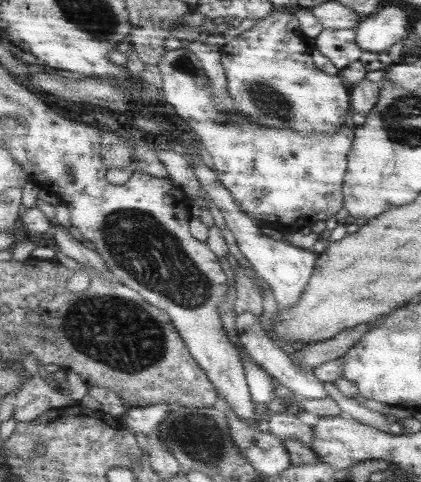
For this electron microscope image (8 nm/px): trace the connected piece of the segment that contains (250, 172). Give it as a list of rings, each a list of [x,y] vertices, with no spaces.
[[[186,47],[176,50],[169,50],[164,55],[163,61],[159,63],[158,68],[162,78],[162,91],[164,101],[173,106],[175,110],[175,116],[184,119],[195,133],[195,136],[199,138],[200,143],[203,143],[203,148],[206,151],[206,157],[209,160],[213,169],[215,169],[218,179],[229,190],[229,195],[237,203],[243,213],[247,214],[255,223],[259,223],[262,227],[267,225],[279,225],[279,227],[287,227],[289,231],[293,233],[298,232],[301,227],[310,227],[316,221],[324,221],[331,215],[335,215],[342,207],[342,179],[346,168],[345,161],[346,155],[352,144],[354,133],[345,126],[345,123],[336,131],[331,131],[325,135],[297,135],[293,133],[287,127],[281,127],[281,129],[267,129],[267,127],[261,127],[253,121],[247,121],[245,116],[237,111],[235,107],[232,107],[231,111],[220,111],[220,107],[216,105],[215,91],[212,91],[212,80],[205,74],[205,67],[201,64],[201,61],[196,58]]]

